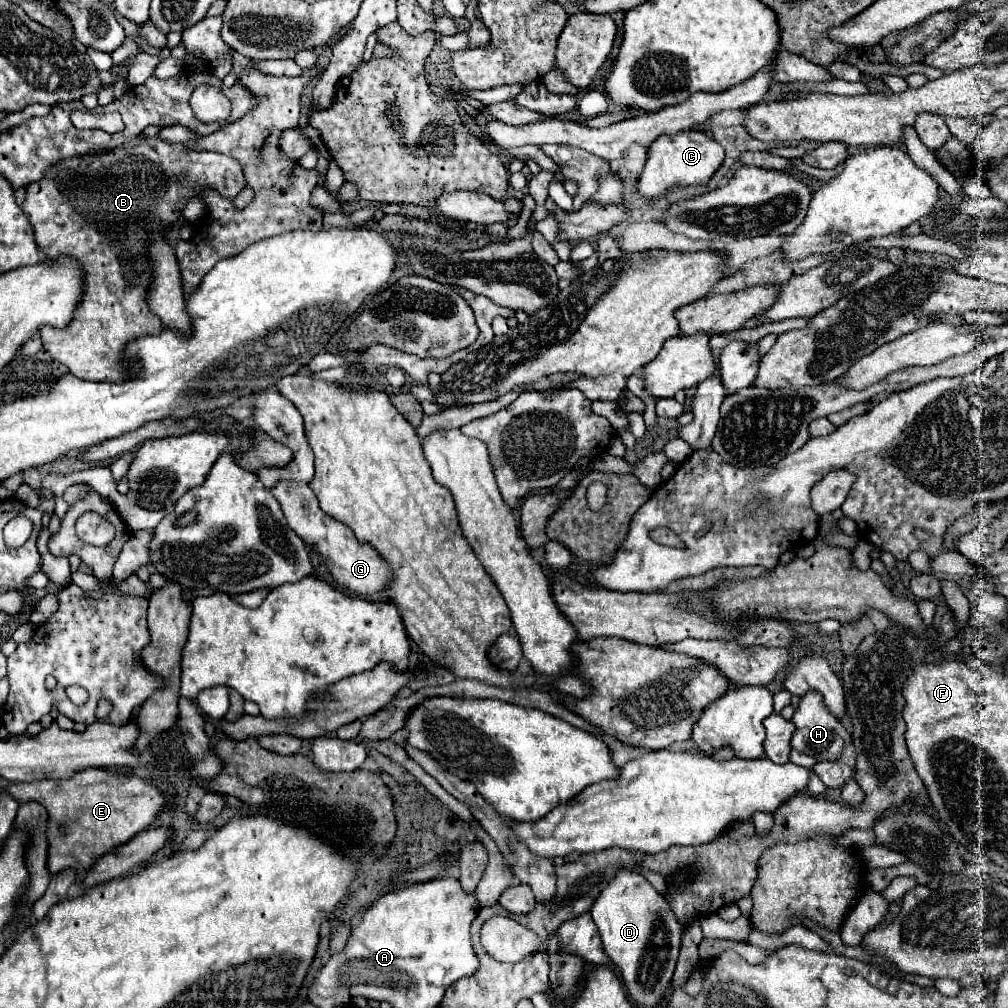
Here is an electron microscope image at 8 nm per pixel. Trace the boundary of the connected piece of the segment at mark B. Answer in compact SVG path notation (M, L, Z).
M141 139L129 141L123 147L117 147L99 155L85 155L63 165L55 165L43 181L27 185L27 199L23 211L29 215L29 221L35 229L37 245L43 249L47 259L57 255L73 255L85 269L85 295L75 311L75 317L67 329L43 327L41 339L45 351L65 365L71 375L87 381L105 381L105 383L123 383L139 375L139 363L125 357L125 349L139 337L159 335L163 331L161 321L147 309L145 289L149 285L149 271L145 267L145 241L151 229L163 231L167 225L179 219L179 213L187 197L197 195L201 189L213 187L227 197L235 197L245 187L245 177L241 165L219 153L211 151L187 151L183 143L163 143L159 139Z

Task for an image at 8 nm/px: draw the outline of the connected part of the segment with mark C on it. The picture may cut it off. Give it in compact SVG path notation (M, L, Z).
M679 131L675 135L661 135L649 145L649 159L639 177L639 193L647 199L661 197L667 189L677 185L703 185L719 169L725 159L723 147L707 137L703 131Z

